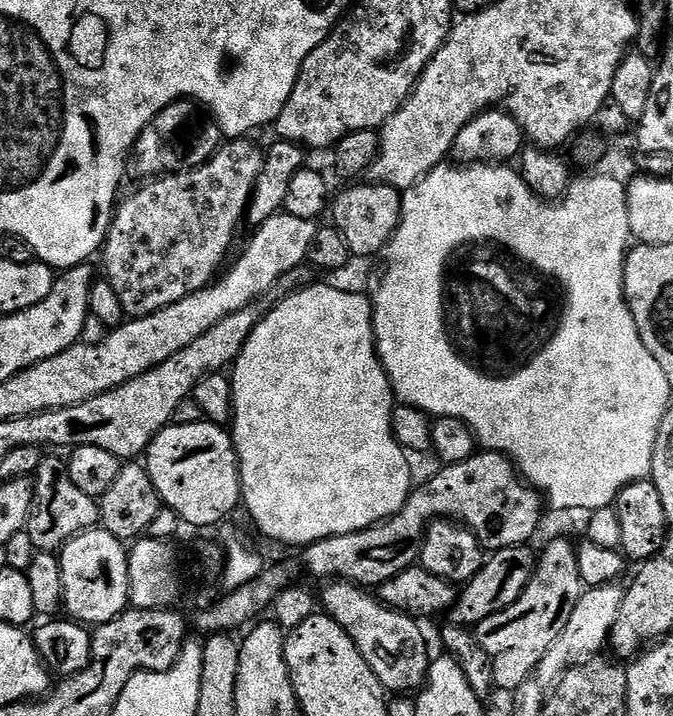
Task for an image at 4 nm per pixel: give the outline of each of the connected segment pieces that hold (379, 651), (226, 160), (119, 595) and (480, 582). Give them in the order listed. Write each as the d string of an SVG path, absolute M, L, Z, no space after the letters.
M337 580L323 585L323 611L338 622L350 634L354 646L366 658L370 670L378 678L385 690L392 694L412 694L423 689L428 678L428 640L413 617L390 608L383 600L371 591L358 584L350 584L347 580Z
M248 138L229 139L228 144L217 149L204 164L197 164L188 172L173 172L170 176L149 179L145 188L138 189L125 200L123 197L115 205L102 257L108 271L106 283L114 290L129 317L139 318L161 312L182 298L207 288L217 279L236 240L240 220L242 224L245 219L258 174L262 174L265 149L250 141Z
M102 526L89 529L64 545L58 553L64 582L64 608L71 619L99 626L121 616L129 607L132 583L128 573L129 549Z
M528 546L503 548L489 555L480 573L463 585L462 591L457 595L456 605L450 613L451 623L457 628L472 630L486 618L515 604L532 580L532 573L538 564L538 556L530 549Z

